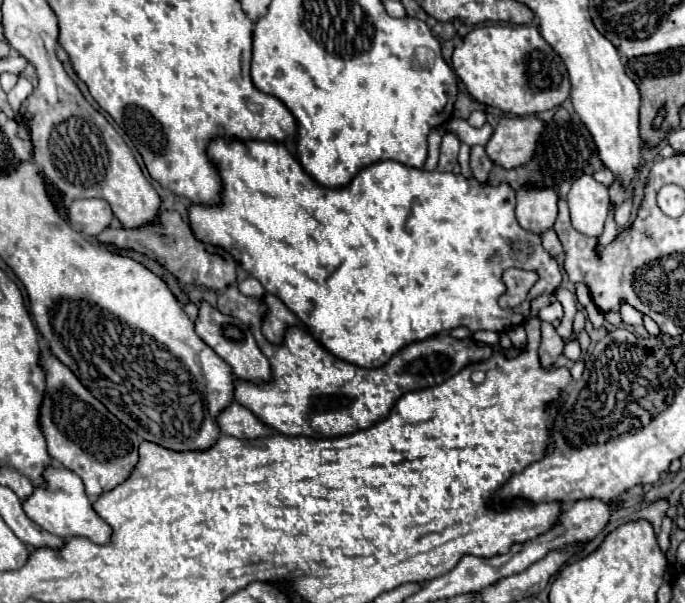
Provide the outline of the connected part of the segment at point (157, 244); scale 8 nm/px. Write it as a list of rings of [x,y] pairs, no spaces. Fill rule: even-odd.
[[[161,211],[159,215],[159,225],[157,227],[141,227],[141,229],[111,229],[107,227],[103,233],[97,235],[99,243],[105,245],[115,245],[119,249],[133,249],[137,253],[147,255],[149,259],[155,259],[161,263],[179,283],[195,283],[195,285],[205,285],[211,289],[225,289],[229,285],[235,285],[235,259],[231,253],[227,253],[221,247],[215,245],[205,245],[197,241],[187,225],[187,221],[181,219],[179,213],[175,211]]]

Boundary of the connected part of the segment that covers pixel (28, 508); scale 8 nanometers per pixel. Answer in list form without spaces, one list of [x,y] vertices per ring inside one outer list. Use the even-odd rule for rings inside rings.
[[[53,463],[53,465],[45,467],[41,477],[43,477],[43,485],[35,485],[33,493],[29,497],[25,497],[25,501],[21,501],[23,511],[37,525],[41,525],[49,533],[63,537],[63,539],[67,539],[71,535],[83,535],[83,537],[91,539],[93,543],[101,543],[101,545],[109,541],[111,527],[93,511],[79,475],[75,475],[73,471],[65,469],[59,463]]]

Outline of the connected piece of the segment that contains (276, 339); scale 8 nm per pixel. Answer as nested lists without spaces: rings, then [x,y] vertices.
[[[265,295],[265,303],[269,307],[269,313],[267,313],[265,321],[263,321],[263,335],[271,343],[281,343],[283,341],[283,331],[289,325],[301,327],[299,319],[283,305],[281,299],[277,299],[275,295]]]

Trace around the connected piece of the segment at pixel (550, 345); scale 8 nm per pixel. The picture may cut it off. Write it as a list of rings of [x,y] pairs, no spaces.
[[[541,323],[541,345],[539,345],[539,361],[541,367],[549,369],[563,351],[563,339],[557,335],[551,323]]]

